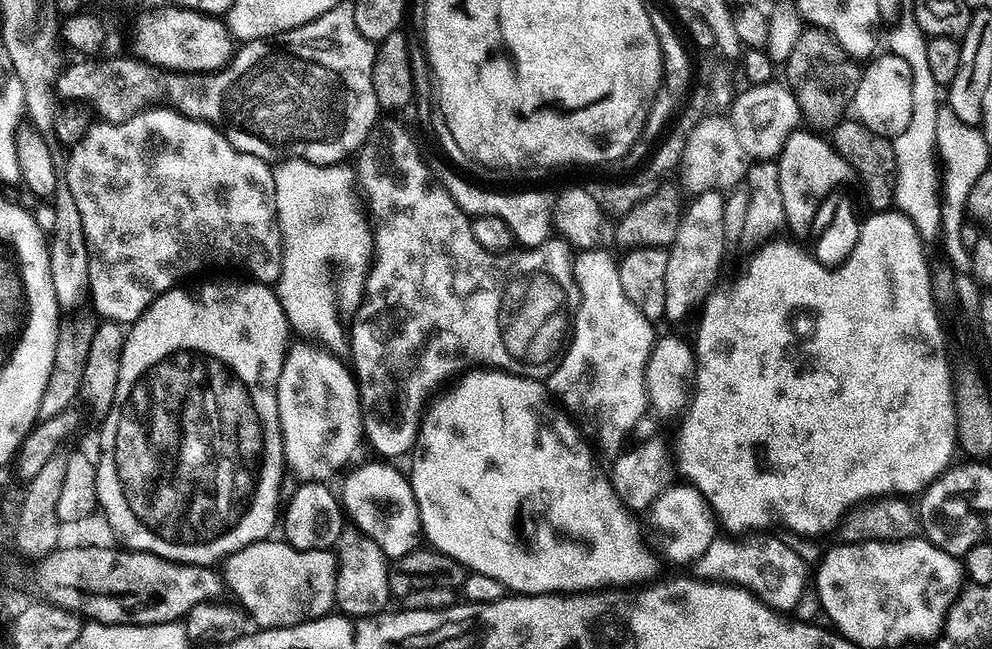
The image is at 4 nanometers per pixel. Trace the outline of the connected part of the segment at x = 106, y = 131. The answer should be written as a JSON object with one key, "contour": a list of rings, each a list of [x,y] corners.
{"contour":[[[148,106],[130,117],[128,121],[117,124],[105,122],[89,123],[85,136],[77,144],[71,145],[68,156],[68,180],[66,186],[70,194],[74,194],[74,202],[78,202],[78,214],[82,214],[82,230],[86,234],[88,261],[90,262],[90,278],[88,279],[88,295],[90,304],[96,307],[98,317],[112,321],[121,326],[136,323],[149,306],[163,292],[177,287],[183,276],[192,276],[203,268],[241,268],[253,281],[275,285],[282,270],[282,254],[285,244],[280,237],[280,224],[276,220],[276,191],[274,190],[273,165],[262,158],[254,158],[254,154],[246,154],[235,148],[227,135],[214,124],[204,120],[191,120],[181,112],[167,106]]]}

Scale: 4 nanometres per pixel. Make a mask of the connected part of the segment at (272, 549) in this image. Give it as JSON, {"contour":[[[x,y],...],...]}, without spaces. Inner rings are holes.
{"contour":[[[283,539],[259,540],[238,550],[222,564],[222,575],[227,591],[237,596],[239,607],[250,613],[261,629],[289,628],[307,620],[319,620],[333,611],[336,603],[336,553],[322,550],[298,550]]]}

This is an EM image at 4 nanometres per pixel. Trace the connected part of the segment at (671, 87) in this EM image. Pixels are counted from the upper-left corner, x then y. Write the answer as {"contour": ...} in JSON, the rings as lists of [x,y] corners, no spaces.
{"contour":[[[656,10],[649,11],[648,17],[658,34],[658,42],[662,50],[664,73],[660,79],[660,85],[656,91],[654,102],[648,111],[646,122],[636,139],[636,144],[630,146],[630,150],[618,162],[618,168],[621,168],[624,172],[634,171],[632,173],[635,173],[649,159],[650,153],[657,147],[661,137],[665,135],[670,121],[677,115],[681,105],[685,103],[686,97],[689,95],[690,89],[694,84],[694,80],[692,80],[692,60],[688,57],[688,52],[684,49],[684,44],[680,41],[680,36],[676,33],[675,26],[662,13],[656,12]]]}

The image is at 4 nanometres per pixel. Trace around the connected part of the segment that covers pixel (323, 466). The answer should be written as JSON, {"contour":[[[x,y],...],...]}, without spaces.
{"contour":[[[308,338],[297,340],[297,344],[296,341],[289,343],[282,374],[276,383],[278,418],[284,439],[284,463],[287,471],[300,482],[328,482],[339,468],[349,467],[348,459],[355,454],[360,440],[362,444],[360,394],[351,367],[345,361],[343,364],[335,351]]]}

